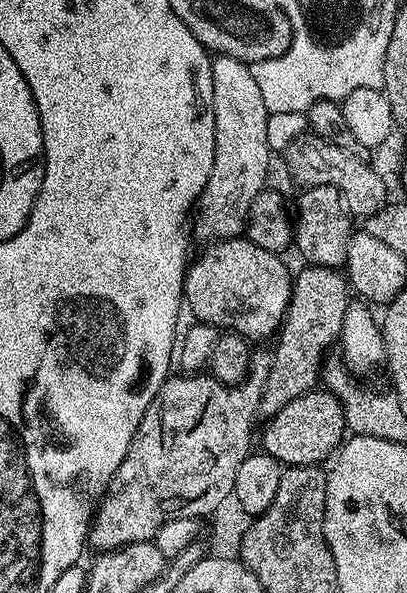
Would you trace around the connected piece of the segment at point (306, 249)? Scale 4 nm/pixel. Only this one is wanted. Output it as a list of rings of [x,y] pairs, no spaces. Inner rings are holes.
[[[330,185],[308,187],[298,193],[300,194],[299,200],[296,201],[295,207],[293,205],[294,250],[299,250],[307,258],[306,262],[308,264],[316,267],[342,268],[347,262],[347,254],[349,253],[349,245],[353,234],[353,226],[351,227],[353,219],[346,205],[343,204],[343,196],[340,195],[338,189]]]

